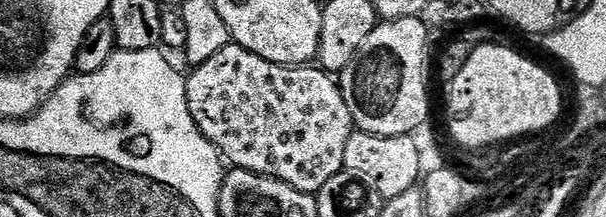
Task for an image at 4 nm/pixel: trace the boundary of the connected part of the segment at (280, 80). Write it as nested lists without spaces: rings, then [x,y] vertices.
[[[229,44],[214,52],[210,60],[195,67],[191,73],[186,78],[190,116],[194,116],[194,124],[198,124],[202,136],[214,144],[229,167],[277,178],[290,184],[290,188],[298,188],[298,192],[313,196],[320,193],[326,180],[334,180],[334,176],[344,170],[346,144],[354,132],[354,123],[350,108],[346,108],[339,81],[327,70],[312,64],[270,64],[270,60],[262,60],[262,56],[254,56],[254,52],[246,48]]]

